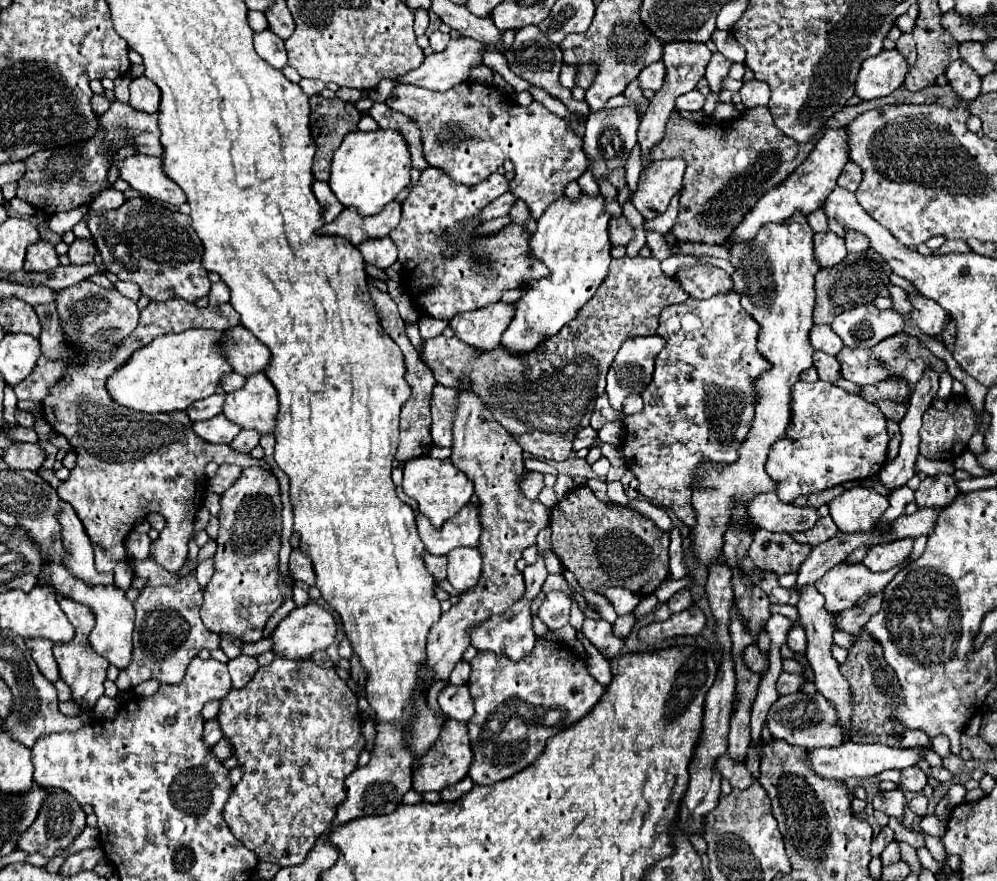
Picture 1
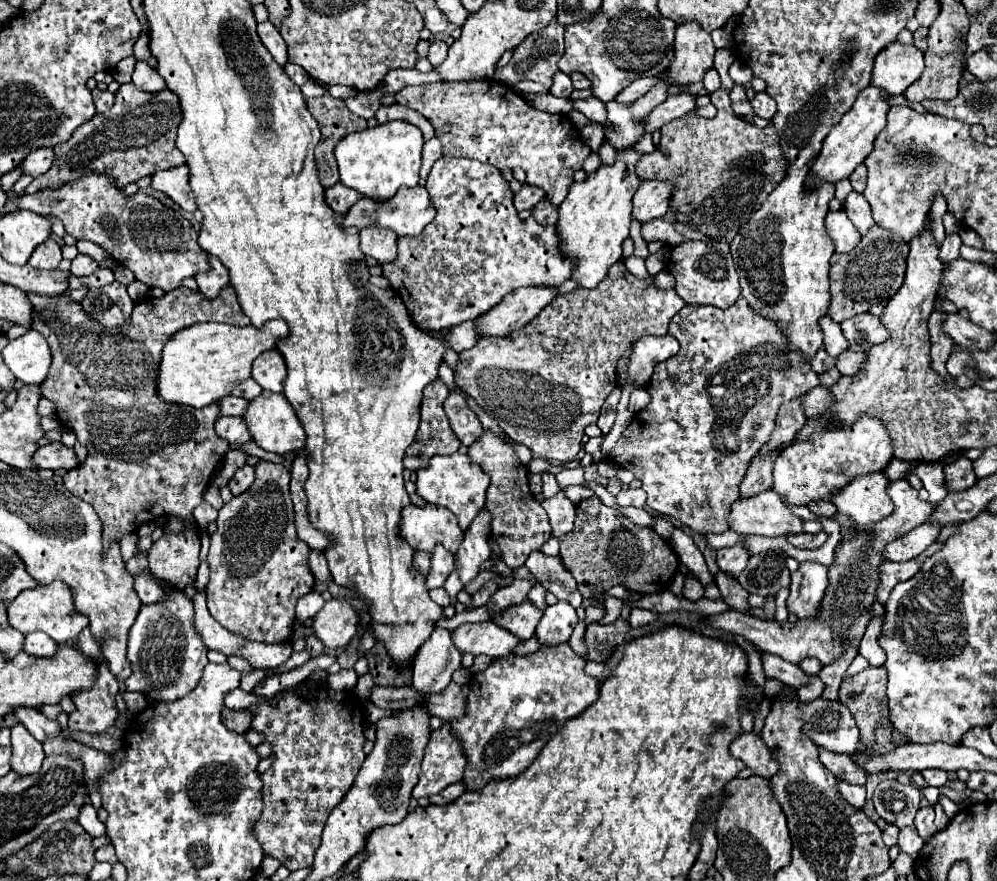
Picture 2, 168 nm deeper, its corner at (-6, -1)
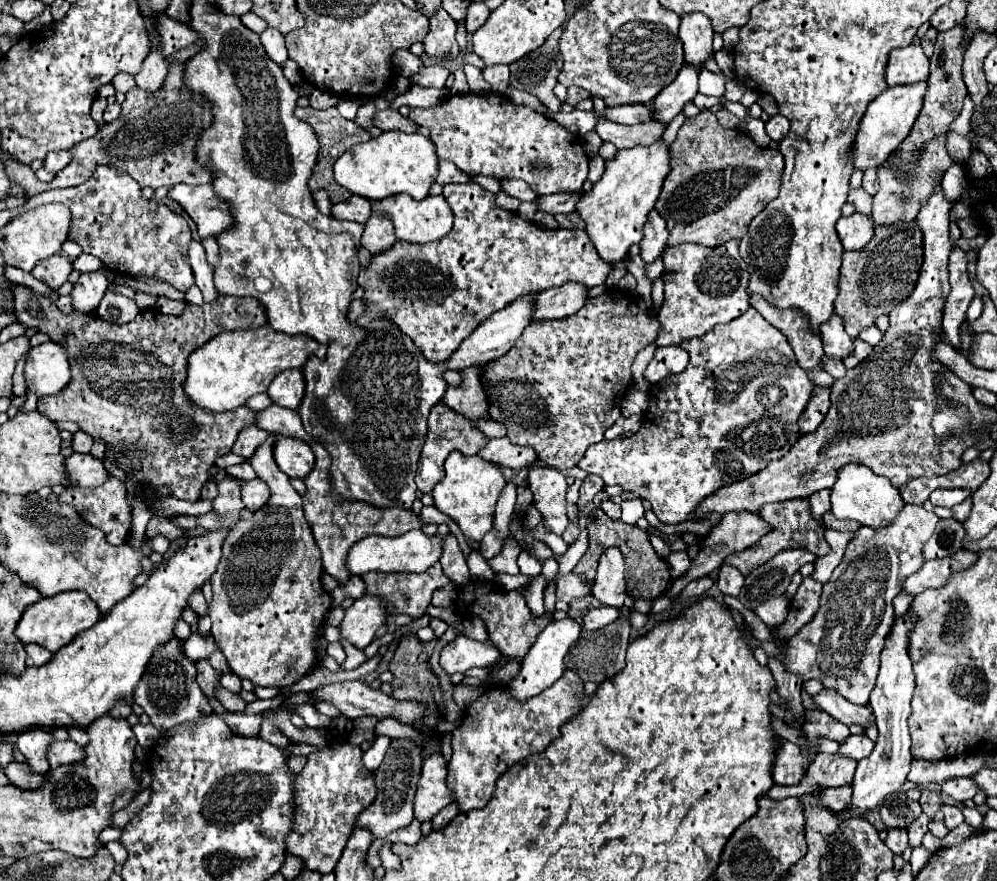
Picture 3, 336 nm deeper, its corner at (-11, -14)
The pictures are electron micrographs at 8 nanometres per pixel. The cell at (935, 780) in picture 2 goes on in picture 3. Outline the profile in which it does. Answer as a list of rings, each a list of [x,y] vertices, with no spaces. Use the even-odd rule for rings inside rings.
[[[954,777],[942,783],[942,793],[948,797],[964,803],[966,799],[974,799],[974,795],[980,791],[980,787],[970,777]]]

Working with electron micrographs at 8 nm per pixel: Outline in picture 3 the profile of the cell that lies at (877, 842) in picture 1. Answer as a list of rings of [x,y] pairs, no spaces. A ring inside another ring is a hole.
[[[888,829],[888,839],[886,845],[894,855],[902,855],[904,849],[908,847],[908,835],[906,829]]]

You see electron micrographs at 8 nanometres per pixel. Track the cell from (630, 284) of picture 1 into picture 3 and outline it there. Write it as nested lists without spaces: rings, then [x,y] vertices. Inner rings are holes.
[[[606,291],[592,297],[576,315],[564,319],[546,319],[530,323],[508,355],[494,359],[484,367],[484,383],[490,399],[490,413],[508,429],[508,439],[536,449],[540,461],[554,469],[572,469],[584,457],[586,449],[604,439],[604,431],[620,417],[620,403],[632,383],[632,363],[640,349],[652,343],[660,323],[640,309],[626,291]]]

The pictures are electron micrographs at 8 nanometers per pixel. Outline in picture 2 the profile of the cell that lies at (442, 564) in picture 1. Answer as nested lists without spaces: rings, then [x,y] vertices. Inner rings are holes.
[[[435,546],[435,550],[431,552],[431,568],[429,568],[429,574],[427,574],[427,586],[429,588],[443,586],[447,576],[453,570],[455,570],[453,554],[443,550],[443,546]]]

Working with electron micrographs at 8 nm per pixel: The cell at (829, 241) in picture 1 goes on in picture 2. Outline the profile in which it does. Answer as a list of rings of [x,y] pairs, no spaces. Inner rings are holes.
[[[843,210],[829,212],[825,218],[825,228],[827,228],[829,238],[835,244],[835,252],[849,254],[857,246],[857,242],[861,240],[859,232],[855,230],[855,226],[847,218],[847,214],[843,214]]]

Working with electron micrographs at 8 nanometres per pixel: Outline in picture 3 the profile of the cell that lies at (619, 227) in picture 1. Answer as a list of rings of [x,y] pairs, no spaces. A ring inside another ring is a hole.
[[[712,111],[686,119],[670,149],[672,171],[656,201],[656,211],[668,223],[670,247],[680,243],[716,247],[728,239],[742,239],[750,221],[780,191],[782,153],[756,145],[742,129],[724,129]]]

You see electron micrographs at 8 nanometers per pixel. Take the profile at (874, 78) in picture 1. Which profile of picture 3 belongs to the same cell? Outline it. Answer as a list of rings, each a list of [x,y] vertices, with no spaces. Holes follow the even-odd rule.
[[[920,45],[892,49],[886,67],[886,83],[888,85],[918,83],[918,79],[928,77],[930,73],[928,67],[930,67],[930,59],[924,55]]]

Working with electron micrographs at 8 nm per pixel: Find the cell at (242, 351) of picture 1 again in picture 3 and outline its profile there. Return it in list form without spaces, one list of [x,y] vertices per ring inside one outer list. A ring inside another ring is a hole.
[[[288,369],[276,375],[268,387],[268,395],[274,403],[290,409],[298,409],[304,397],[304,375],[302,369]]]

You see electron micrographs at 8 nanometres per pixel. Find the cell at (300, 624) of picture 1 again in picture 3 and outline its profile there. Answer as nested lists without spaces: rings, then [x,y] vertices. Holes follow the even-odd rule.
[[[362,595],[360,599],[354,601],[352,607],[346,609],[340,633],[358,649],[364,649],[374,641],[376,631],[386,623],[388,615],[390,613],[386,611],[384,599],[376,595]]]

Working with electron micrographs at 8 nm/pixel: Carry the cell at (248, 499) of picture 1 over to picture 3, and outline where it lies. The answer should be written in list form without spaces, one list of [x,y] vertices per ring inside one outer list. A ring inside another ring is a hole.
[[[268,435],[268,439],[256,449],[250,459],[250,465],[258,473],[258,477],[270,487],[272,497],[268,505],[254,513],[254,519],[240,521],[236,529],[232,529],[224,541],[222,561],[212,575],[210,585],[214,599],[210,603],[210,619],[212,619],[212,637],[220,645],[222,653],[228,659],[228,667],[240,679],[250,679],[260,687],[290,687],[308,675],[314,667],[318,667],[316,641],[322,633],[324,619],[332,607],[330,593],[324,591],[320,575],[322,575],[322,557],[316,547],[314,535],[308,527],[308,521],[302,511],[302,497],[290,485],[288,475],[284,475],[274,461],[274,441],[276,435]]]

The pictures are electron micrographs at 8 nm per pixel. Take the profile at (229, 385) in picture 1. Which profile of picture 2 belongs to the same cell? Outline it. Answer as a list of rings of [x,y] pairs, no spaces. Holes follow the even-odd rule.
[[[247,378],[247,380],[243,380],[239,386],[235,386],[233,396],[241,396],[241,398],[245,398],[245,400],[251,400],[251,398],[259,396],[261,390],[263,390],[263,388],[261,388],[253,378]]]

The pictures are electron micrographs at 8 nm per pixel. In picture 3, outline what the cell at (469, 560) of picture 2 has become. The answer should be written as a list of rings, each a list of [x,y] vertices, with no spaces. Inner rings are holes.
[[[508,483],[502,491],[502,497],[498,499],[496,505],[496,519],[494,519],[494,531],[500,537],[508,537],[510,533],[510,521],[512,521],[512,513],[514,513],[514,503],[516,503],[516,485]]]

